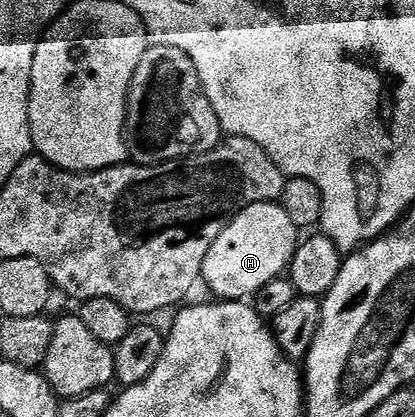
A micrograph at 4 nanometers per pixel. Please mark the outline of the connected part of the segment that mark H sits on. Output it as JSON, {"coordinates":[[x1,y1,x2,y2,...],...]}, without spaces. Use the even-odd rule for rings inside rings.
{"coordinates":[[255,203,247,207,211,243,207,259,203,263,203,285,223,301,251,299,271,279,282,276,293,261,293,253,299,244,299,230,291,223,291,215,280,203]]}

